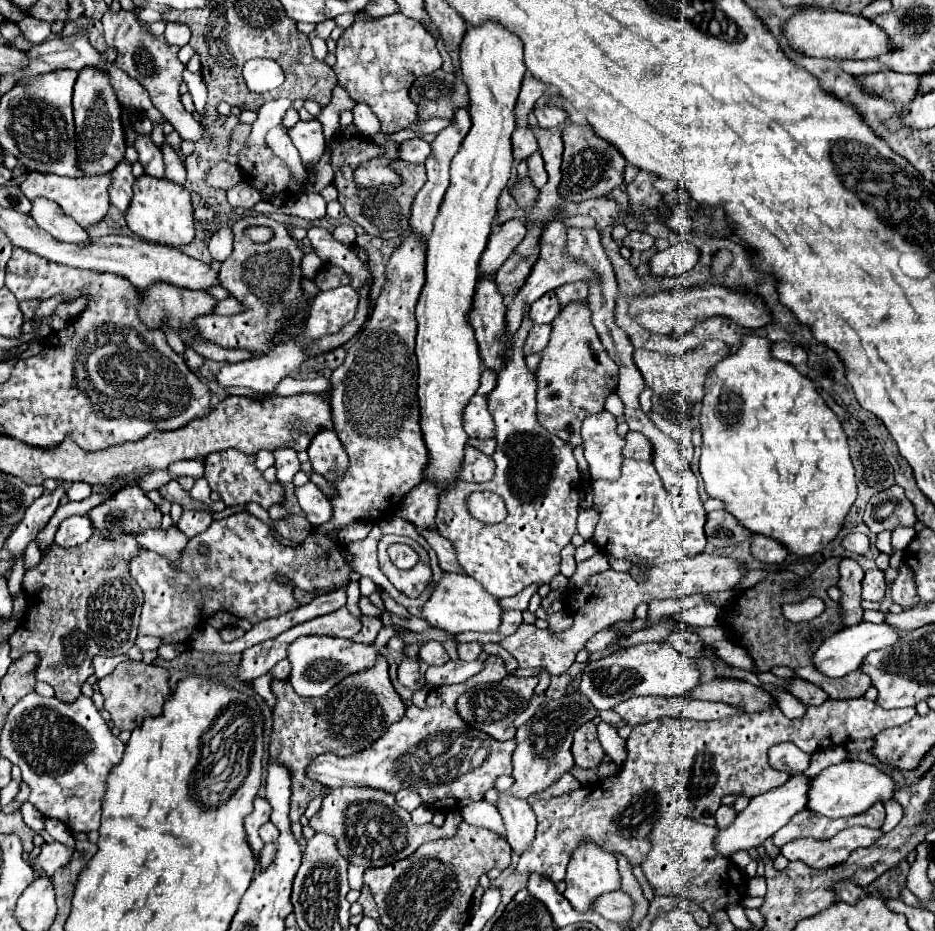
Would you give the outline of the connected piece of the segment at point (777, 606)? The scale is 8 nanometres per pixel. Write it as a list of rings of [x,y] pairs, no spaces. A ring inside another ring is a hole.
[[[829,558],[823,564],[817,566],[817,570],[809,576],[809,578],[797,578],[795,574],[787,572],[787,570],[779,570],[779,572],[769,572],[763,580],[759,580],[755,586],[743,590],[737,594],[737,598],[733,598],[723,610],[721,610],[721,624],[723,628],[729,632],[729,638],[747,650],[747,654],[753,660],[753,668],[757,674],[771,670],[773,666],[789,666],[795,670],[795,674],[819,688],[823,688],[831,698],[843,700],[843,698],[861,698],[865,696],[867,688],[871,686],[869,676],[865,676],[861,670],[855,670],[843,678],[827,678],[823,676],[819,670],[815,670],[815,666],[811,666],[811,656],[815,652],[815,648],[823,642],[823,638],[839,632],[843,628],[841,624],[841,616],[837,616],[837,602],[833,602],[827,596],[827,590],[831,586],[837,584],[839,580],[839,562],[841,558]],[[795,580],[801,582],[799,588],[795,588]],[[809,596],[821,598],[825,602],[825,612],[821,616],[817,616],[811,622],[789,622],[783,612],[781,606],[785,602],[801,602]]]

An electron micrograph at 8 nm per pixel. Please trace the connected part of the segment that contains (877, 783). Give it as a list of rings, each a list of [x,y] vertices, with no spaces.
[[[841,762],[821,770],[811,778],[811,790],[807,790],[807,810],[827,818],[845,818],[863,814],[875,802],[887,802],[893,798],[893,780],[865,762]]]

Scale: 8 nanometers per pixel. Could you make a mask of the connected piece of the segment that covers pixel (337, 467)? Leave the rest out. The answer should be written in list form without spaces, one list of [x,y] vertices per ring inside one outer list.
[[[323,430],[321,434],[317,434],[307,452],[313,472],[321,474],[325,480],[335,482],[347,472],[349,458],[335,432]]]

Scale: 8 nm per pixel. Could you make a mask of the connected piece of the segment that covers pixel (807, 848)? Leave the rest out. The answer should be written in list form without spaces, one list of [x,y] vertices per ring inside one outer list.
[[[853,826],[847,830],[841,830],[835,838],[817,842],[813,838],[803,838],[797,842],[789,842],[781,848],[781,854],[793,862],[805,862],[809,868],[815,870],[827,870],[833,866],[843,864],[843,860],[849,858],[849,854],[857,848],[867,848],[873,842],[881,838],[881,830],[871,830],[865,826]]]

